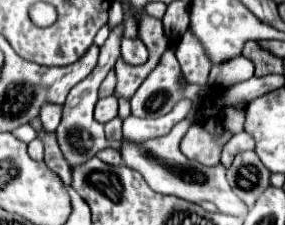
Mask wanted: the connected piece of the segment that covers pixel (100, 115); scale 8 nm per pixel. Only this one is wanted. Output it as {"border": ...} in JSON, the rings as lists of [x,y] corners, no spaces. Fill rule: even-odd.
{"border":[[[109,95],[109,97],[101,97],[95,105],[95,119],[99,123],[107,123],[113,117],[117,117],[117,97]]]}

